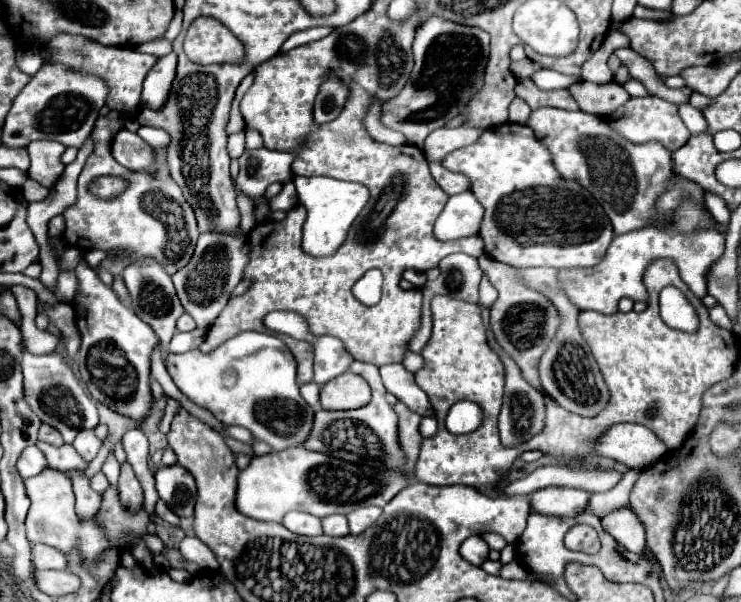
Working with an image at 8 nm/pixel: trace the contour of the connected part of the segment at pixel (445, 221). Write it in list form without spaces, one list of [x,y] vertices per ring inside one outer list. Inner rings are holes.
[[[471,191],[451,195],[445,209],[435,223],[435,237],[439,241],[451,241],[479,233],[483,219],[483,207]]]

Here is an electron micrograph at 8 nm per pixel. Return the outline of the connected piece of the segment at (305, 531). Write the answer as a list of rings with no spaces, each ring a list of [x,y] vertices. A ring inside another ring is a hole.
[[[289,511],[283,519],[283,525],[297,535],[321,535],[321,519],[303,511]]]

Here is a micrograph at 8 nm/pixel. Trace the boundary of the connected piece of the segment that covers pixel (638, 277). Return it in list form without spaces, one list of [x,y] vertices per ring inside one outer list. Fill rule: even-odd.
[[[673,175],[667,181],[667,191],[657,197],[655,213],[653,213],[651,221],[647,223],[647,227],[625,233],[625,235],[617,235],[613,239],[611,247],[607,249],[607,255],[603,257],[603,261],[595,267],[559,269],[561,291],[579,309],[615,313],[621,297],[629,297],[631,301],[647,301],[647,291],[643,285],[643,271],[647,269],[647,265],[653,259],[671,257],[679,267],[681,279],[687,283],[687,287],[693,291],[693,295],[699,299],[705,297],[707,295],[705,273],[707,273],[709,265],[723,255],[725,237],[717,229],[697,229],[693,233],[681,233],[681,231],[671,229],[675,209],[685,201],[705,205],[705,191],[697,183],[693,183],[681,175]]]

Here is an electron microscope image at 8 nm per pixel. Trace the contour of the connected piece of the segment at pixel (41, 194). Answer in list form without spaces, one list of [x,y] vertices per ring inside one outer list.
[[[27,179],[25,185],[21,187],[21,191],[23,191],[23,197],[25,197],[29,203],[33,203],[33,201],[43,201],[43,199],[47,197],[47,193],[49,193],[47,187],[39,185],[39,183],[33,181],[33,179]]]

